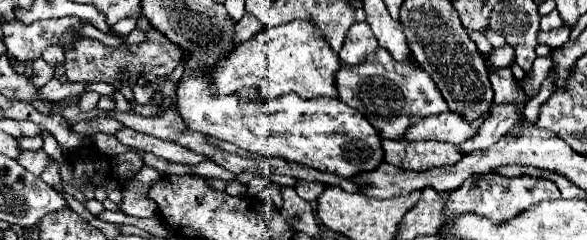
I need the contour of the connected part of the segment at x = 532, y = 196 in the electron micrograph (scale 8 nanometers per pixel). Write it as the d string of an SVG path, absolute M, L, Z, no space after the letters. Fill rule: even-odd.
M494 172L473 174L458 190L454 190L450 194L444 214L448 216L446 224L452 224L456 216L466 214L466 212L488 216L494 224L502 224L542 200L556 200L556 198L560 198L560 190L556 188L556 184L552 180L546 180L546 178L532 178L532 176L506 178L506 176L500 176Z

